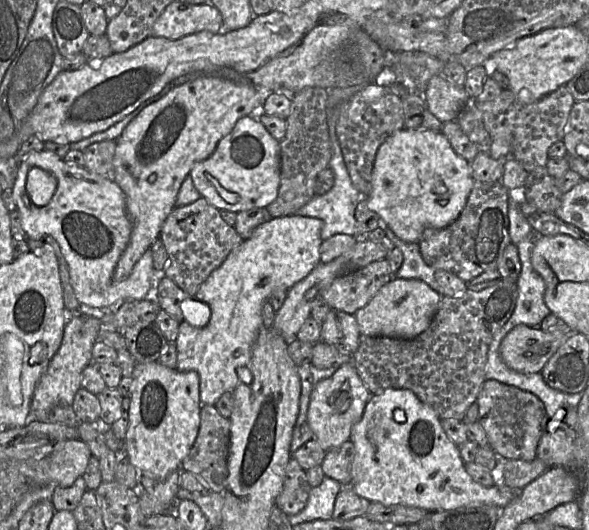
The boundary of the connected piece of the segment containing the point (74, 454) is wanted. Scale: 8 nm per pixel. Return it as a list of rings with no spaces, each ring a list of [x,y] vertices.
[[[80,438],[62,442],[48,456],[50,480],[56,486],[71,486],[82,477],[91,457],[89,446]]]

